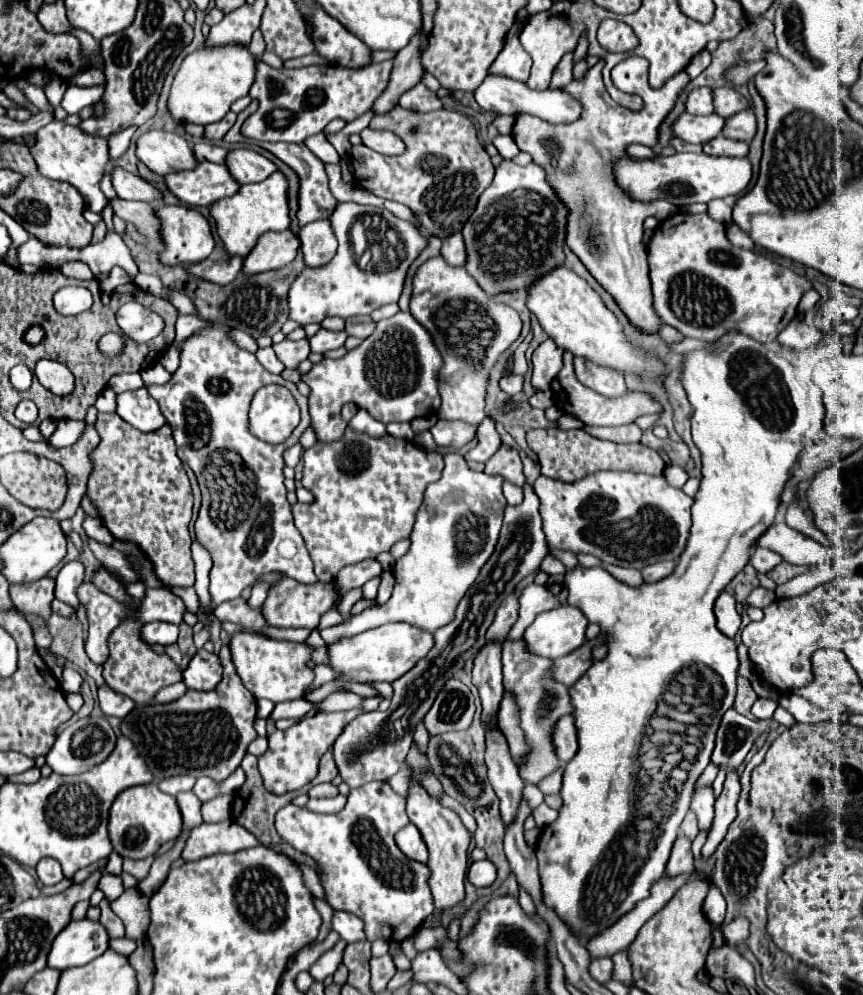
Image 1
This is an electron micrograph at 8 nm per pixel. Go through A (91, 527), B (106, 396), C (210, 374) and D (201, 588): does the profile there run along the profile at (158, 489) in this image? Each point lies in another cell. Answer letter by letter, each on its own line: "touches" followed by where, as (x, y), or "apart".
A: touches (107, 528)
B: touches (107, 412)
C: touches (175, 443)
D: touches (193, 562)

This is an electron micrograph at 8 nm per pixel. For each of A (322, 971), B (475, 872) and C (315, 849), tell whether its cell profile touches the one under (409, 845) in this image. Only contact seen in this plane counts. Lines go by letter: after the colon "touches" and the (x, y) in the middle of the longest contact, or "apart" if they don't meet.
A: apart
B: apart
C: touches (402, 850)

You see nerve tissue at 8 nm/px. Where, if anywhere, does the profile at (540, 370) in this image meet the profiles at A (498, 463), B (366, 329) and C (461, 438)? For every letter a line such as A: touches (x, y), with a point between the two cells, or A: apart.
A: apart
B: apart
C: apart

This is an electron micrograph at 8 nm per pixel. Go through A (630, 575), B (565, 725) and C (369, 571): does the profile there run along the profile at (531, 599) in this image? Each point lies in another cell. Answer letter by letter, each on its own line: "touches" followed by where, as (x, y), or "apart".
A: apart
B: apart
C: apart

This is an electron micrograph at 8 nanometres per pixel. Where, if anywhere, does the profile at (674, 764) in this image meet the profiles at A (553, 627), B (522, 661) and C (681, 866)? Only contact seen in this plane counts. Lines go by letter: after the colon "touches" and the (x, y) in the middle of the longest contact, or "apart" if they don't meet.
A: touches (579, 610)
B: touches (570, 700)
C: touches (669, 855)

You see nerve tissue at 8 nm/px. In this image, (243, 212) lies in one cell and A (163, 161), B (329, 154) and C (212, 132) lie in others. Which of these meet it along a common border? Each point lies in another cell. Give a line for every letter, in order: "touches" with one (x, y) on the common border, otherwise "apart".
A: apart
B: apart
C: apart

